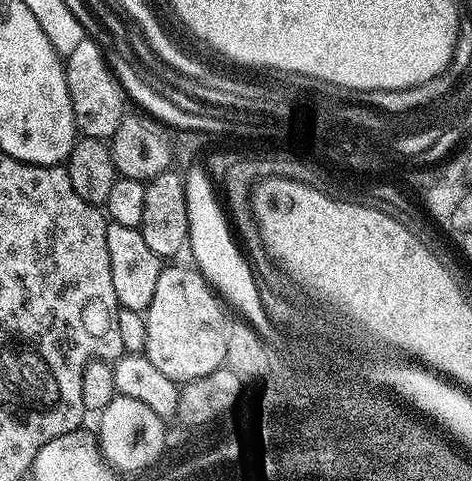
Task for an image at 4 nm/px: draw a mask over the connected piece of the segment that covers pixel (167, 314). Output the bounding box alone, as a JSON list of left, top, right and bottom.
[143,263,229,383]

